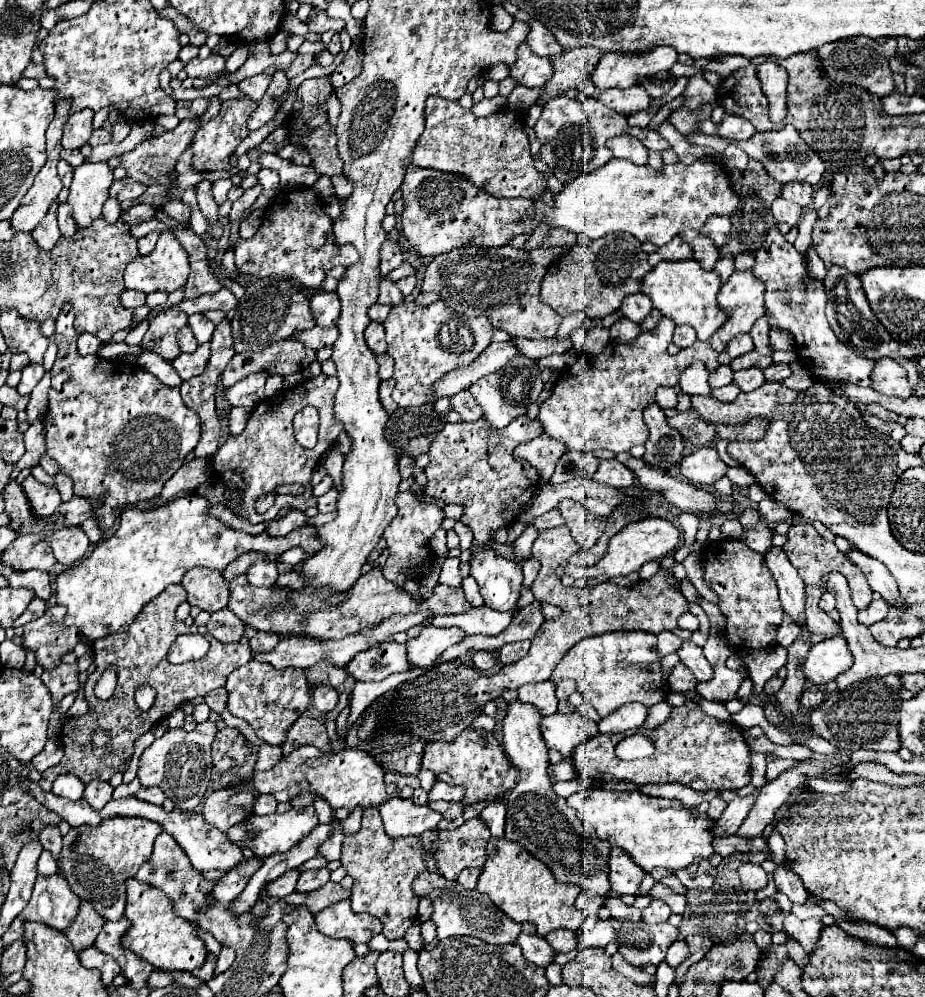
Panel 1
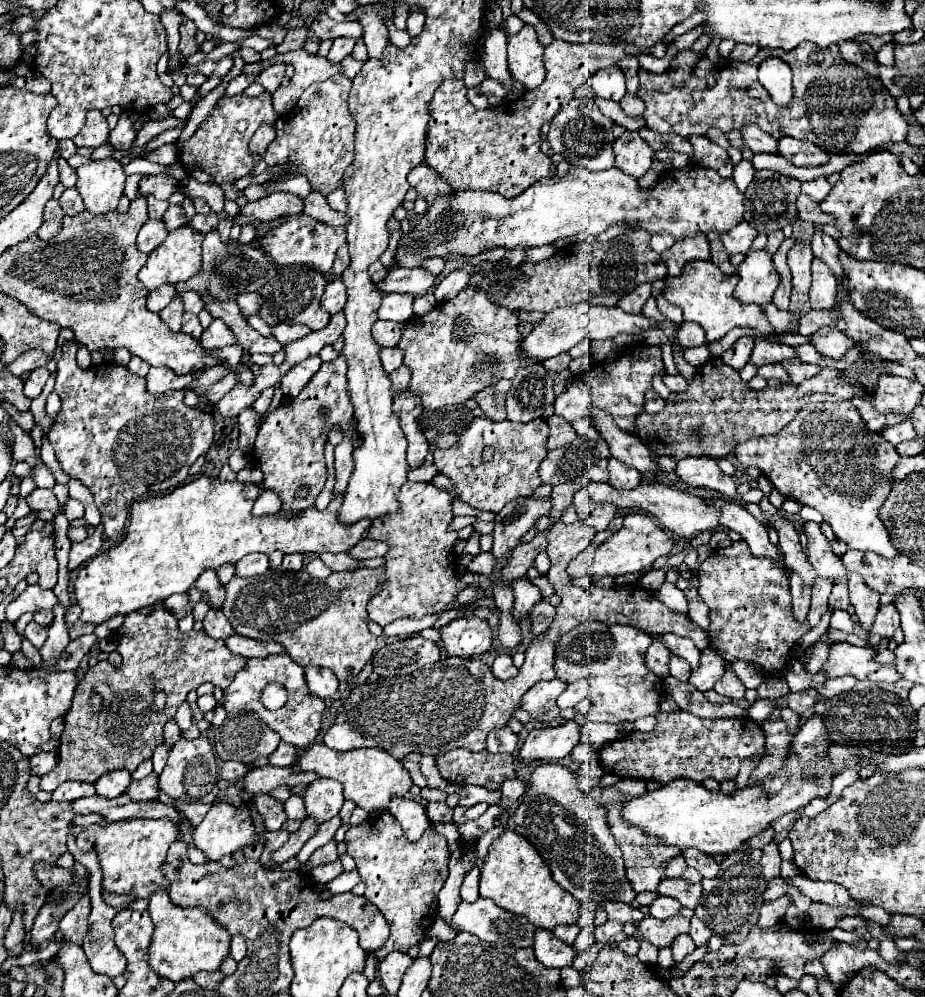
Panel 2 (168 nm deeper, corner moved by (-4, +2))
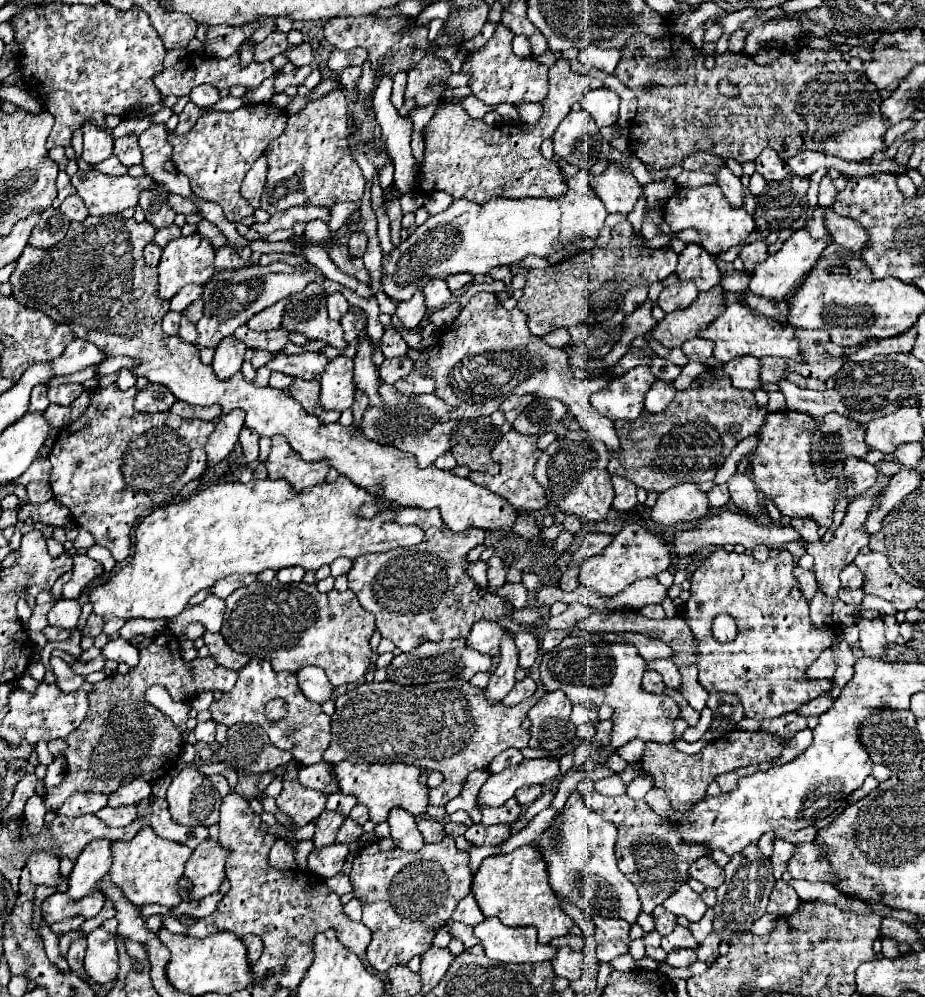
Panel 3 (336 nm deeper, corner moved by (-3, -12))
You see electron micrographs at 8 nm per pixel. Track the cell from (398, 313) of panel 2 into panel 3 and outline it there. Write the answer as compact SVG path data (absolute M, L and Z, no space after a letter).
M416 292L408 302L396 302L396 312L394 312L404 328L416 328L422 318L426 316L424 308L424 294Z

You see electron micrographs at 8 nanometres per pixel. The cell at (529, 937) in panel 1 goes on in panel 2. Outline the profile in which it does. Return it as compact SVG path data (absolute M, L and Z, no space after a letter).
M537 930L535 934L535 956L547 968L565 968L573 964L575 950L561 942L551 930Z

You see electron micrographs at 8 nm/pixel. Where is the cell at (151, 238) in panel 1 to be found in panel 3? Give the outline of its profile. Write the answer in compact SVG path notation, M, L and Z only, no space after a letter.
M154 242L148 244L148 246L144 248L144 260L146 260L146 264L156 266L156 264L160 262L160 254L162 254L162 248L160 248L160 246L156 246Z

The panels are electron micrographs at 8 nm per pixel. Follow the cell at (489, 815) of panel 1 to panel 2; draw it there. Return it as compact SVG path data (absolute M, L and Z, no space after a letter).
M513 778L513 780L505 780L501 784L501 792L503 792L503 800L501 800L501 808L509 808L513 802L519 800L519 796L525 792L527 788L527 782L521 782L519 778Z

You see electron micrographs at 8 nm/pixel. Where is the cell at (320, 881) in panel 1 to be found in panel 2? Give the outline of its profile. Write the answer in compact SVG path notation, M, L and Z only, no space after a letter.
M335 860L335 862L323 864L323 866L315 866L315 868L311 870L311 876L313 876L313 880L315 880L317 884L327 884L327 882L331 882L333 878L337 878L337 876L343 874L343 872L345 872L345 870L343 870L341 862Z

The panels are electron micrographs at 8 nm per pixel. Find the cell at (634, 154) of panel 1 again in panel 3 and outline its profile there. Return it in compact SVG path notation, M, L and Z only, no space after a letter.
M610 162L602 174L590 172L590 182L594 182L594 190L604 200L608 212L632 212L642 194L642 186L622 162Z

